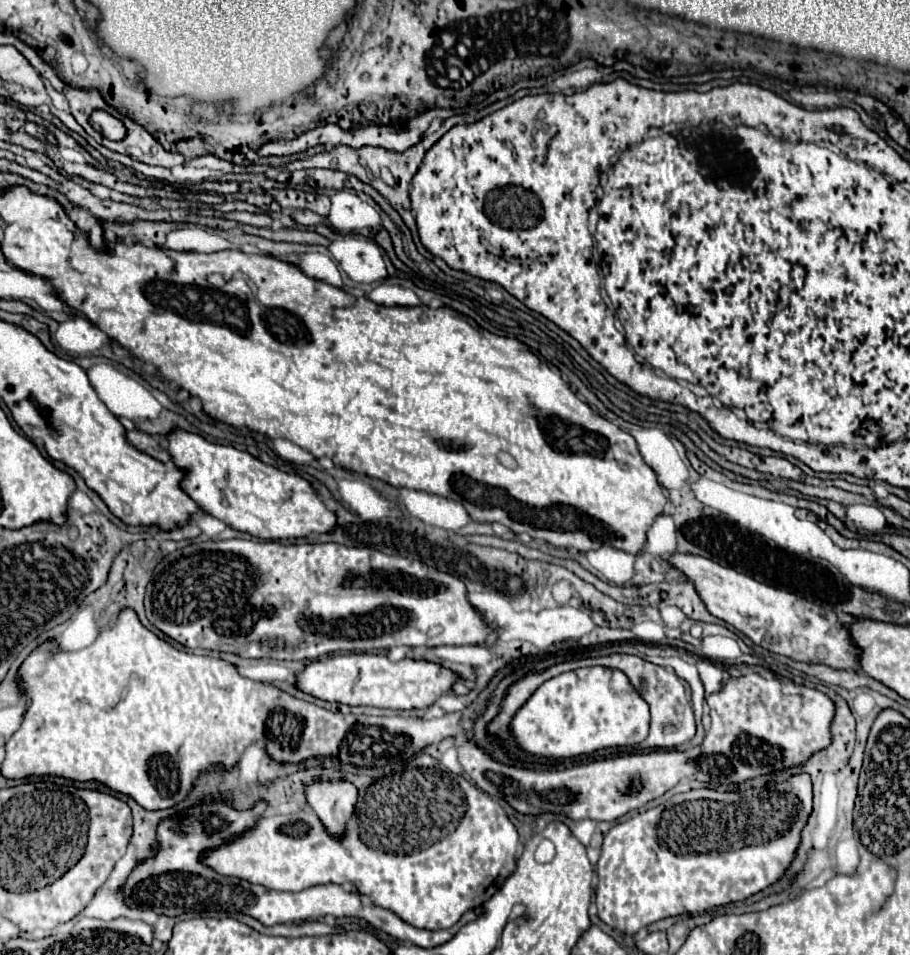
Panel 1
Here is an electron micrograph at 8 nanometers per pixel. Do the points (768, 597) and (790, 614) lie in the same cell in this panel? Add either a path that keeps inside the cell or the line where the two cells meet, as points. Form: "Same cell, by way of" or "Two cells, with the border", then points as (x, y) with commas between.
Same cell, by way of (779, 604)

